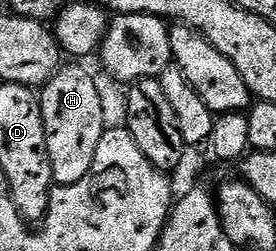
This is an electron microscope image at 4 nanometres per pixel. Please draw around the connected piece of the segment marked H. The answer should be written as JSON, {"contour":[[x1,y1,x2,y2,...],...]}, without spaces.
{"contour":[[77,62,58,68,39,92,43,114,43,126,47,134,47,150,53,163,53,179,58,185,79,182,91,170,95,150,99,150,99,138,103,138,106,126,103,120,103,104,95,86]]}

